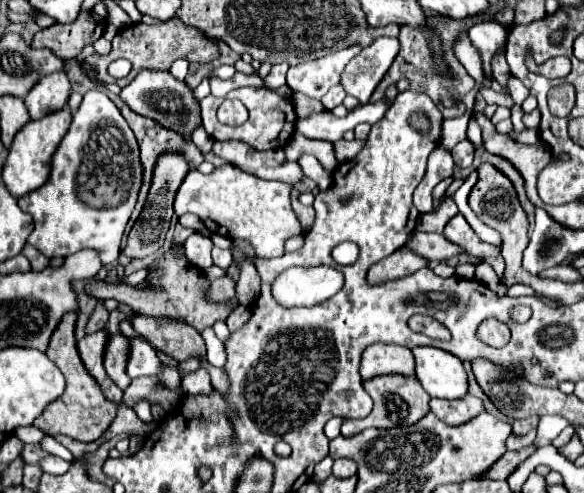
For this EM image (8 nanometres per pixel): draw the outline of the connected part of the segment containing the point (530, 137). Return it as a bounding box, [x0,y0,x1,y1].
[508,129,540,145]

